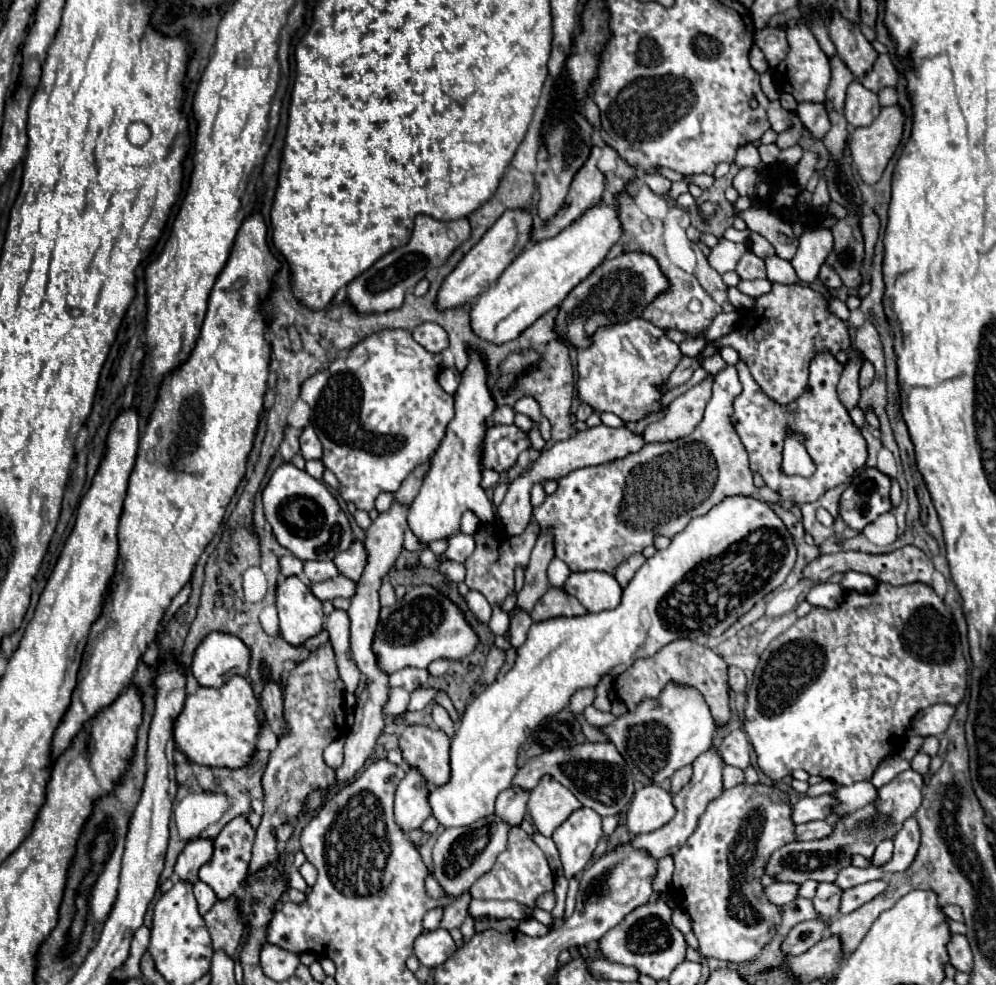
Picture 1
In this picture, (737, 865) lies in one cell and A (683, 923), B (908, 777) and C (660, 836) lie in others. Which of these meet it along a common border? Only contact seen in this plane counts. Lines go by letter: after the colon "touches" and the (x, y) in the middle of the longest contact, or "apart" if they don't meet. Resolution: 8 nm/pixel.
A: touches (688, 915)
B: touches (775, 851)
C: touches (699, 821)

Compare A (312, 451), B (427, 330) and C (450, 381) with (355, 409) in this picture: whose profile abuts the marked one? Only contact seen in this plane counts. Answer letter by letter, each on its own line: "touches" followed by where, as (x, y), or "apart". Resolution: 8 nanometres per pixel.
A: touches (319, 440)
B: touches (424, 346)
C: touches (441, 385)

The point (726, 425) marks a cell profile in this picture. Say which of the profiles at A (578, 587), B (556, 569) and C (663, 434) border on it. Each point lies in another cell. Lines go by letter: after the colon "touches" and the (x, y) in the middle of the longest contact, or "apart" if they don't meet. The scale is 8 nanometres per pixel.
A: touches (595, 570)
B: touches (563, 562)
C: touches (697, 423)

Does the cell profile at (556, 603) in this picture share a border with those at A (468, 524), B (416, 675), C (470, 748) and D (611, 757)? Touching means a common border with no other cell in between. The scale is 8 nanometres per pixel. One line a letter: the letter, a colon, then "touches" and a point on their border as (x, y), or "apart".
A: apart
B: apart
C: touches (559, 616)
D: apart

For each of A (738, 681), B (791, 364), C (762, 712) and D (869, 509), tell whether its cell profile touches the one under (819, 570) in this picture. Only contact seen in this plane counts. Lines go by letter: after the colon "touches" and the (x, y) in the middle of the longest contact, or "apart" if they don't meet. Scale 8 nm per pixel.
A: apart
B: apart
C: touches (902, 584)
D: apart

